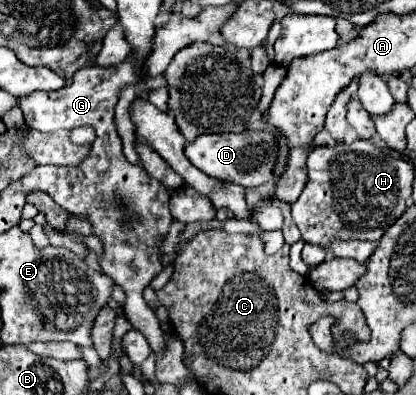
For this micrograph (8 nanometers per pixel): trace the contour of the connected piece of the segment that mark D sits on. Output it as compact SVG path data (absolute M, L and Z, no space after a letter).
M245 130L241 134L203 134L185 146L185 156L207 176L245 188L255 188L275 178L273 170L277 164L277 152L277 138L267 130Z

